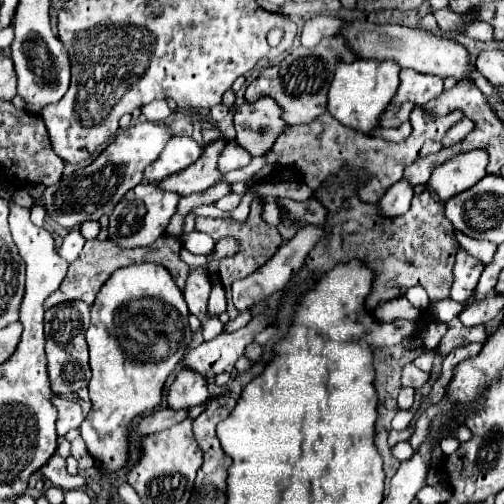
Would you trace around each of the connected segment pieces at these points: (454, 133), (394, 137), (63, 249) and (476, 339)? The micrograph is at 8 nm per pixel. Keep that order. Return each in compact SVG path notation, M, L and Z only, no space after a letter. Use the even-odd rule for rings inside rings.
M467 117L459 119L459 121L445 133L445 137L443 137L443 145L445 145L445 147L455 145L461 137L465 137L465 133L469 133L469 129L473 129L473 123L471 123Z
M405 121L401 127L397 127L397 129L383 129L383 127L379 127L379 129L375 129L373 131L373 137L381 137L381 139L385 139L385 141L393 141L393 143L399 143L399 141L405 141L407 137L409 137L409 133L411 133L412 127L409 121Z
M71 231L71 233L63 239L63 243L59 245L57 253L59 253L59 257L65 259L67 263L73 263L73 261L79 257L79 253L81 253L83 243L85 243L85 239L81 237L81 233L79 233L79 231Z
M455 317L453 321L447 323L447 333L443 335L439 343L439 355L447 357L457 347L463 347L467 343L485 343L485 339L487 339L487 331L483 325L465 327L459 321L459 317Z

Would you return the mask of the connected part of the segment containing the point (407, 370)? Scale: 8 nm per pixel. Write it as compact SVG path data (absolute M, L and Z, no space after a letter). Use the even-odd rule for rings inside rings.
M407 363L401 369L401 383L403 387L413 387L413 389L421 389L429 379L429 373L423 373L421 369L417 369L413 363Z

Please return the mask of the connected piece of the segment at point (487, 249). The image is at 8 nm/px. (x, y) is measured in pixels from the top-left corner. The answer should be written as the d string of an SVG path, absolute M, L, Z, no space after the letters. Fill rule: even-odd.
M457 233L457 239L461 241L461 245L465 245L465 249L469 249L469 253L477 259L481 259L485 265L489 265L489 261L493 261L493 255L497 251L497 247L489 241L477 241L477 239L469 239L463 233Z

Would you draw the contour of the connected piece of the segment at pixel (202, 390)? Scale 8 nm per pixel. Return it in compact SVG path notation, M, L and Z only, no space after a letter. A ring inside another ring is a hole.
M183 369L173 385L167 391L167 407L169 409L191 409L209 399L209 391L205 379L197 377L197 373L189 373Z

